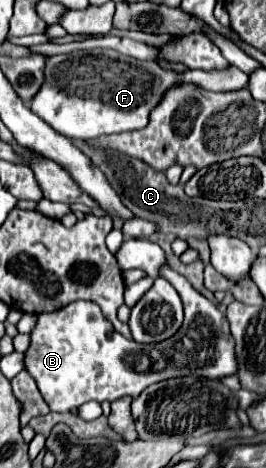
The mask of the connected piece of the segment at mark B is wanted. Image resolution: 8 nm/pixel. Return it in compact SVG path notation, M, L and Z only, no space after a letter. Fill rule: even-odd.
M163 267L161 275L173 283L173 287L177 289L185 305L185 321L181 329L171 339L161 343L141 345L141 343L135 343L133 339L125 339L103 317L101 309L89 301L75 301L59 311L37 315L37 325L31 333L31 345L25 353L25 369L37 381L37 387L51 411L59 411L59 413L71 411L73 407L79 407L87 401L101 403L101 401L115 401L125 395L137 397L145 387L171 377L193 375L193 377L207 377L207 379L223 379L237 373L237 355L233 351L233 337L229 335L229 323L225 315L217 309L217 305L213 305L207 297L195 291L191 283L171 267Z

